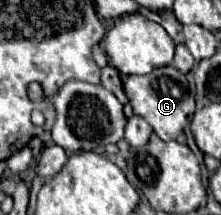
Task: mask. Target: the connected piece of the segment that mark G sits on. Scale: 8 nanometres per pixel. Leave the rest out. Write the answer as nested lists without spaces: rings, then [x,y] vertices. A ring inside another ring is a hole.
[[[170,65],[158,67],[148,75],[130,75],[124,81],[124,91],[134,113],[144,117],[160,139],[176,139],[194,113],[194,97],[188,91],[186,75]]]

